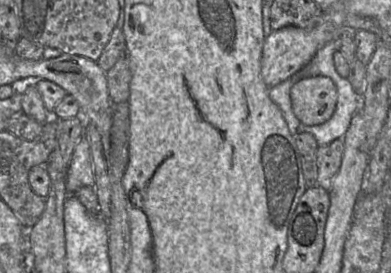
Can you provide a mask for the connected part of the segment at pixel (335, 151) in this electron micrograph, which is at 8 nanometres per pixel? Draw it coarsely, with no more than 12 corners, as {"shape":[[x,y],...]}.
{"shape":[[343,140],[316,149],[316,186],[328,191],[340,168]]}

